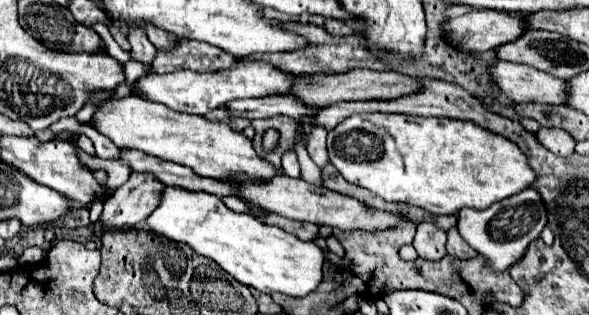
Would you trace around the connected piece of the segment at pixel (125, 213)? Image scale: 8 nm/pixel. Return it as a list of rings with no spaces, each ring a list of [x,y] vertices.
[[[132,173],[130,179],[104,201],[100,225],[104,229],[128,229],[142,223],[156,207],[160,189],[164,189],[164,185],[150,173]]]

